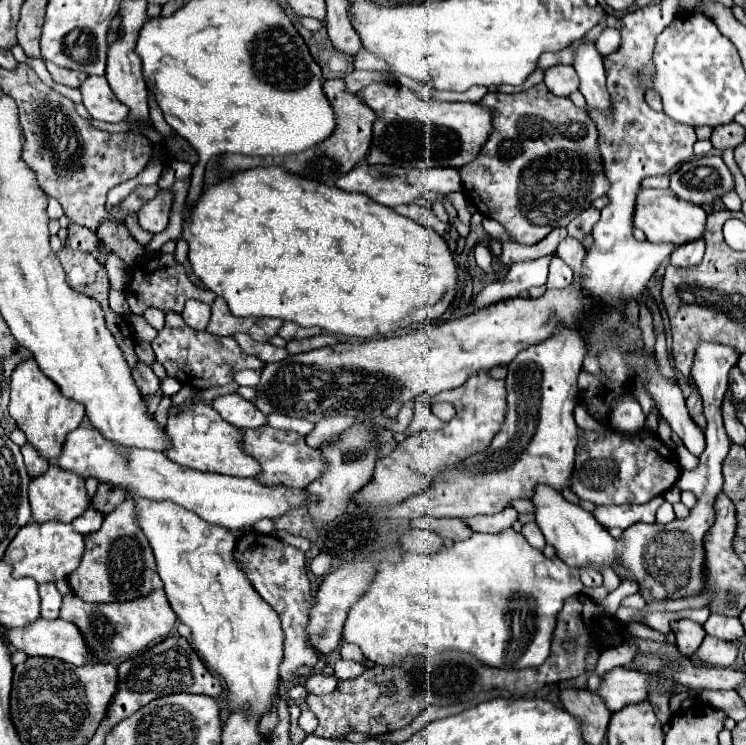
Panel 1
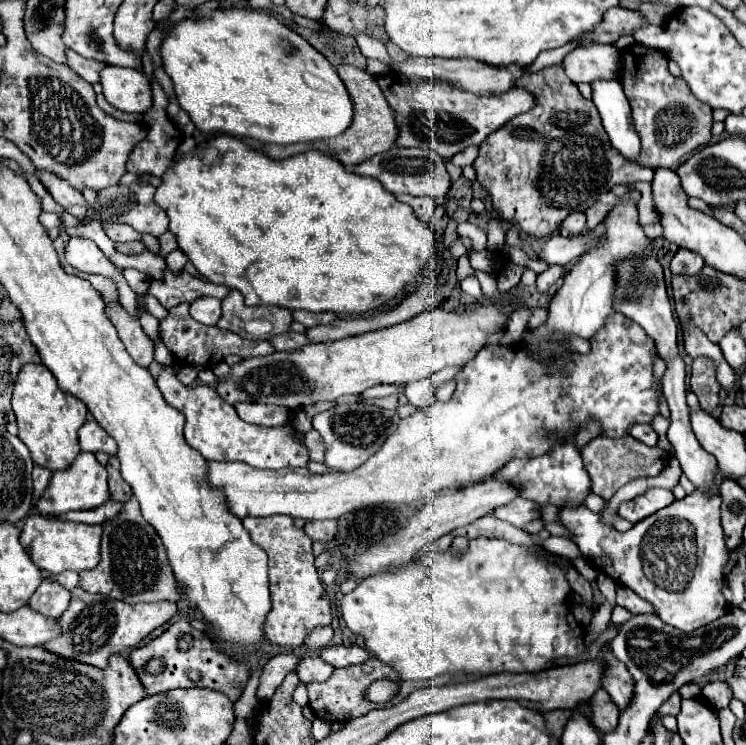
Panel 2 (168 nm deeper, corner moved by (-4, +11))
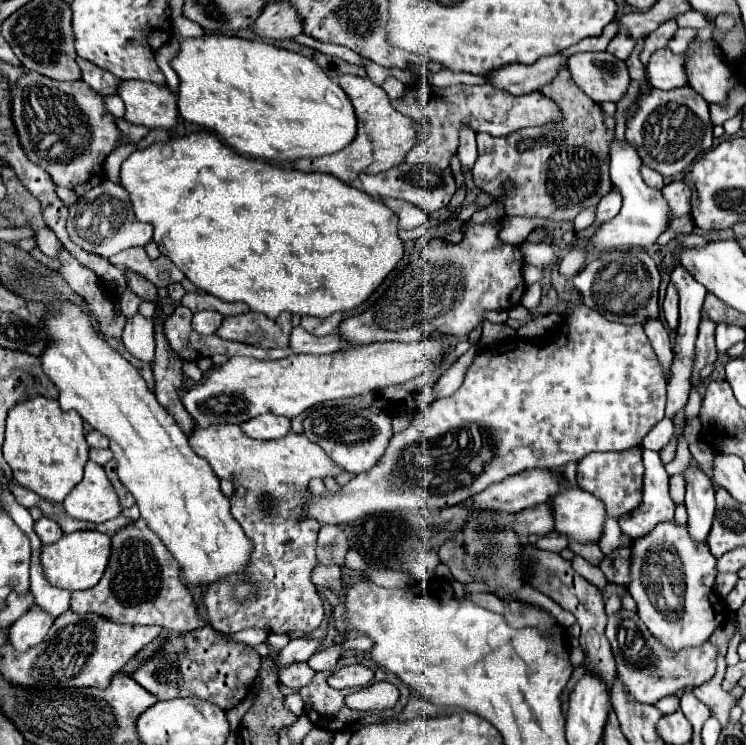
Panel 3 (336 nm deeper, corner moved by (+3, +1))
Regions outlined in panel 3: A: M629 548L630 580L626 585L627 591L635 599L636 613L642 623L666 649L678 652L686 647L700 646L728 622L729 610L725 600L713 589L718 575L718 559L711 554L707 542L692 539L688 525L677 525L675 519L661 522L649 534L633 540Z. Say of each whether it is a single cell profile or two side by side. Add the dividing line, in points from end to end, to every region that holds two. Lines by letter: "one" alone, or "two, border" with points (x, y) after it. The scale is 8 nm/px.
A: one

